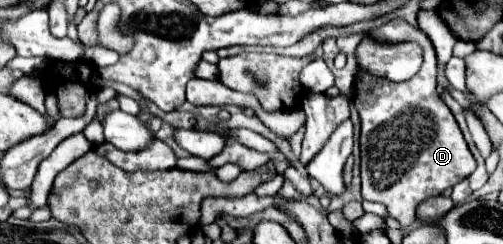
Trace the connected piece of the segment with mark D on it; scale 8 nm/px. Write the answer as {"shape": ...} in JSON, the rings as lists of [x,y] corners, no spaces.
{"shape":[[[392,19],[386,25],[382,25],[380,29],[372,31],[370,35],[376,37],[378,41],[390,41],[390,43],[416,41],[424,49],[422,69],[418,71],[418,77],[412,77],[410,81],[392,83],[388,79],[376,79],[376,77],[370,77],[360,71],[356,73],[356,81],[354,81],[354,85],[356,85],[354,105],[362,119],[362,135],[360,135],[362,197],[366,201],[380,201],[382,205],[386,205],[390,217],[400,221],[402,227],[408,227],[416,219],[416,207],[424,199],[442,195],[448,187],[454,187],[456,183],[466,179],[476,169],[476,159],[470,153],[466,139],[464,139],[454,115],[450,113],[446,103],[436,93],[438,59],[436,59],[436,51],[434,51],[432,41],[428,39],[428,35],[422,29],[412,27],[410,23],[406,23],[402,19]]]}

